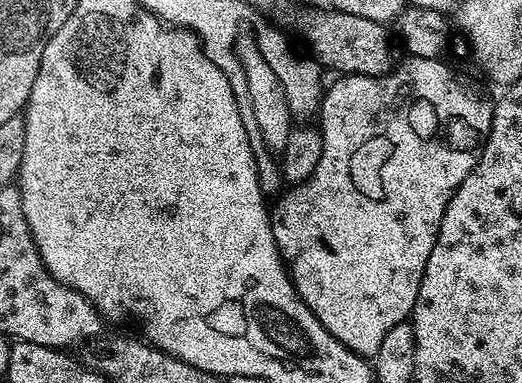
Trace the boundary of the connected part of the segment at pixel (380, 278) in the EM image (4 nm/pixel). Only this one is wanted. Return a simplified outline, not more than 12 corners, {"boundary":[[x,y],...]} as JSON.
{"boundary":[[340,74],[321,161],[269,211],[297,293],[373,357],[410,320],[463,173],[415,159],[401,83]]}

